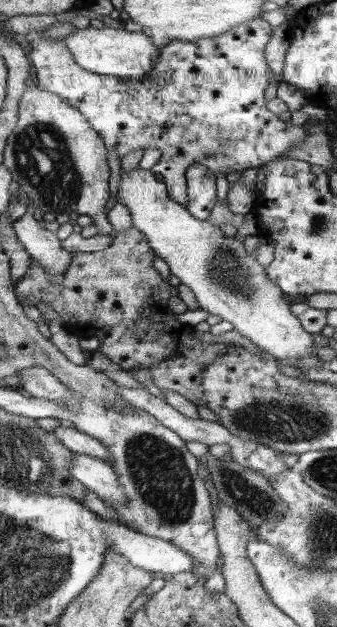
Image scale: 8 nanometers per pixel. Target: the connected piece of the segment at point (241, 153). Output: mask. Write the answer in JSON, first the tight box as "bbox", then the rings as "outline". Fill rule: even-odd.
{"bbox":[27,17,307,206],"outline":[[[259,17],[213,38],[200,38],[193,42],[173,39],[163,44],[159,63],[142,79],[121,79],[84,70],[63,41],[49,38],[43,31],[27,34],[32,46],[28,59],[39,86],[78,108],[91,128],[104,140],[106,148],[119,156],[119,161],[126,154],[133,157],[140,148],[160,150],[157,174],[163,176],[170,197],[186,206],[186,170],[192,164],[198,162],[214,175],[217,172],[227,175],[248,168],[258,169],[266,162],[281,157],[292,146],[302,144],[307,136],[301,125],[281,120],[278,114],[266,107],[265,89],[269,83],[264,50],[273,31],[269,22]]]}

